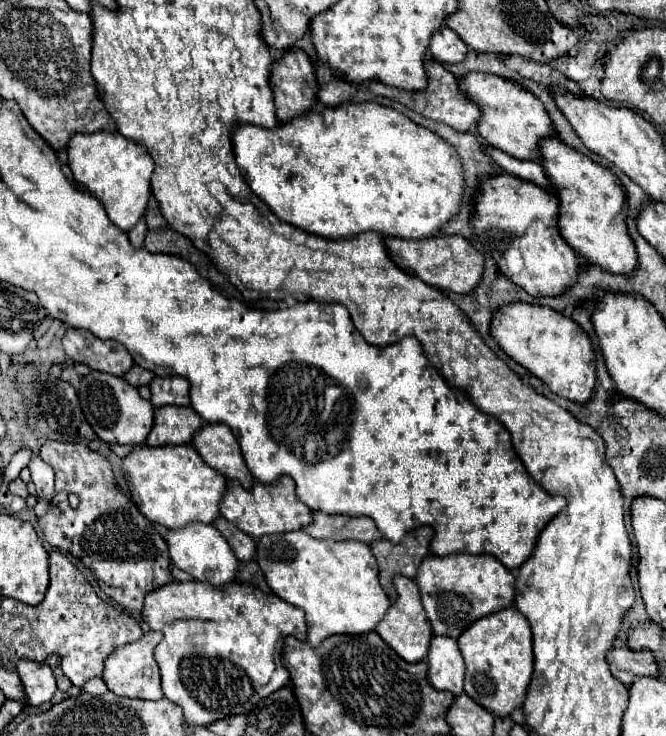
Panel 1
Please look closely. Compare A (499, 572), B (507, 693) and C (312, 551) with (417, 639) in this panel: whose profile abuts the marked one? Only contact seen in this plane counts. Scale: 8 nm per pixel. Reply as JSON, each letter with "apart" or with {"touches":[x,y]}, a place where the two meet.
{"A":{"touches":[423,606]},"B":"apart","C":{"touches":[382,616]}}

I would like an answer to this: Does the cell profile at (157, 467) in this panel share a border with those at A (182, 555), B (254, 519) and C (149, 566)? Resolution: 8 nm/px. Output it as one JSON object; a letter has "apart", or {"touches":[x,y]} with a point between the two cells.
{"A":{"touches":[191,523]},"B":{"touches":[222,498]},"C":{"touches":[143,514]}}

